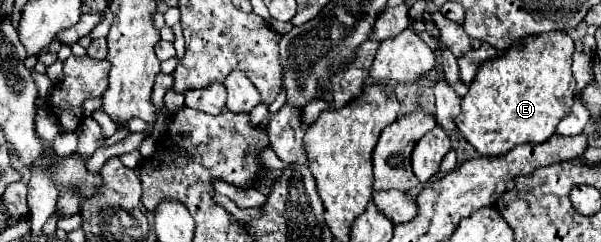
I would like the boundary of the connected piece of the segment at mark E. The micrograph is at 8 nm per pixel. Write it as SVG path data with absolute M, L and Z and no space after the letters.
M551 31L551 33L543 33L543 35L535 35L535 37L525 37L525 45L523 45L523 47L519 47L519 45L515 43L503 57L483 63L483 65L479 67L479 71L477 71L473 83L469 85L467 95L461 99L461 113L459 113L459 117L455 119L455 123L457 123L459 131L461 131L461 135L463 135L483 157L501 157L501 155L509 153L513 147L523 145L523 143L529 143L529 145L545 143L545 141L555 133L559 121L561 121L567 113L571 113L573 91L575 91L575 79L573 79L573 75L571 75L571 57L573 57L573 51L575 51L573 39L571 39L567 33L563 33L563 31Z

